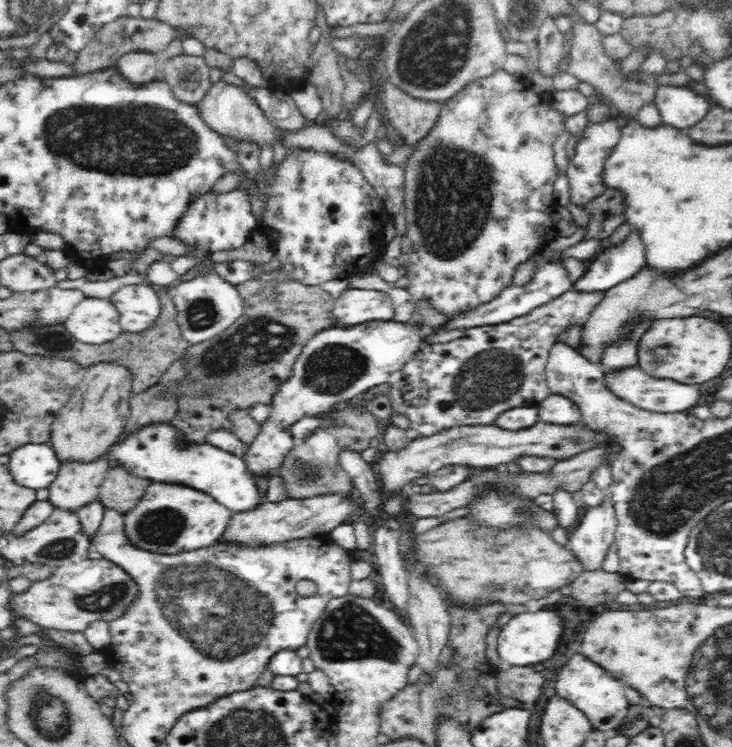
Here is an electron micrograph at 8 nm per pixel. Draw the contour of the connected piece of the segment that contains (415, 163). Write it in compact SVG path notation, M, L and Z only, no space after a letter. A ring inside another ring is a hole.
M504 69L492 73L490 76L470 81L454 96L440 103L434 128L422 140L413 145L413 151L402 166L404 180L401 206L403 206L407 222L405 238L411 244L407 250L408 256L410 256L410 263L407 266L407 276L410 276L410 282L407 289L417 300L430 300L430 304L438 310L444 310L444 314L449 317L475 309L494 300L500 292L512 285L512 278L514 278L514 272L518 270L518 266L528 262L534 255L540 253L543 247L550 243L550 240L554 240L558 236L554 221L552 221L552 213L559 206L554 199L554 182L561 174L554 162L552 148L560 135L567 131L565 122L565 114L550 104L547 96L535 92L532 87L528 88L523 84L523 79Z

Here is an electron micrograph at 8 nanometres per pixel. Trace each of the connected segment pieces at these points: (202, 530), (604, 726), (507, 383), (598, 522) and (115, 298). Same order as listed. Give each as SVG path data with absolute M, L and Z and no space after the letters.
M150 484L148 492L130 512L125 512L123 518L124 533L128 543L134 549L153 552L154 554L179 554L180 552L198 551L202 548L214 547L224 530L226 530L232 512L216 503L209 495L192 492L190 488L168 488L168 484Z
M582 654L572 656L560 670L558 680L556 680L556 694L564 696L566 700L572 700L572 704L576 704L590 719L594 729L610 730L617 729L621 726L624 718L628 715L631 706L626 700L626 688L622 682L614 680L604 668L600 668L598 664L594 664L592 660L588 660Z
M571 288L526 316L504 324L470 328L465 336L450 342L424 344L402 367L402 380L390 385L388 396L395 414L408 418L409 428L427 437L453 426L492 424L499 414L511 408L536 407L551 395L545 381L545 369L552 345L562 332L581 325L588 318L601 296L600 292L580 294Z
M606 494L600 506L583 508L580 522L564 545L584 566L584 570L602 570L602 562L615 541L617 518L612 499Z
M123 286L109 298L119 315L123 333L145 329L161 309L159 295L151 286Z

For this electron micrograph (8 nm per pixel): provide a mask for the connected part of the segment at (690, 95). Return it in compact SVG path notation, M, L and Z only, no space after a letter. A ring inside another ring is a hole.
M659 85L654 93L653 105L659 110L662 126L686 132L692 129L708 112L709 103L703 95L694 93L688 86Z

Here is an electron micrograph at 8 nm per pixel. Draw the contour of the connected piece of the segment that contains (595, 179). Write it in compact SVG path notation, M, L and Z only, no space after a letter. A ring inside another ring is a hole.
M608 118L601 123L591 123L586 131L580 134L575 146L575 154L572 160L569 160L565 172L569 180L570 202L586 205L606 190L601 184L601 168L612 148L620 141L621 128L622 125L618 120Z

